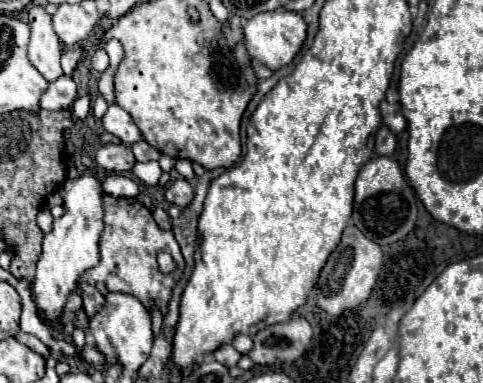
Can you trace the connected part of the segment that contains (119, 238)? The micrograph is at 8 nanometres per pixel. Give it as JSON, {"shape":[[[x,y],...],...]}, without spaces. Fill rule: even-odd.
{"shape":[[[104,194],[104,232],[100,238],[100,264],[90,268],[78,282],[84,298],[84,310],[92,318],[104,304],[104,296],[98,292],[96,284],[102,282],[110,292],[124,292],[136,296],[146,308],[152,308],[158,304],[162,314],[168,308],[168,300],[172,296],[174,284],[182,278],[184,272],[184,258],[180,252],[178,242],[174,240],[174,234],[168,230],[160,230],[158,224],[152,218],[152,212],[136,198],[112,198]],[[158,252],[168,252],[178,268],[170,274],[162,274],[158,270],[156,256]]]}

